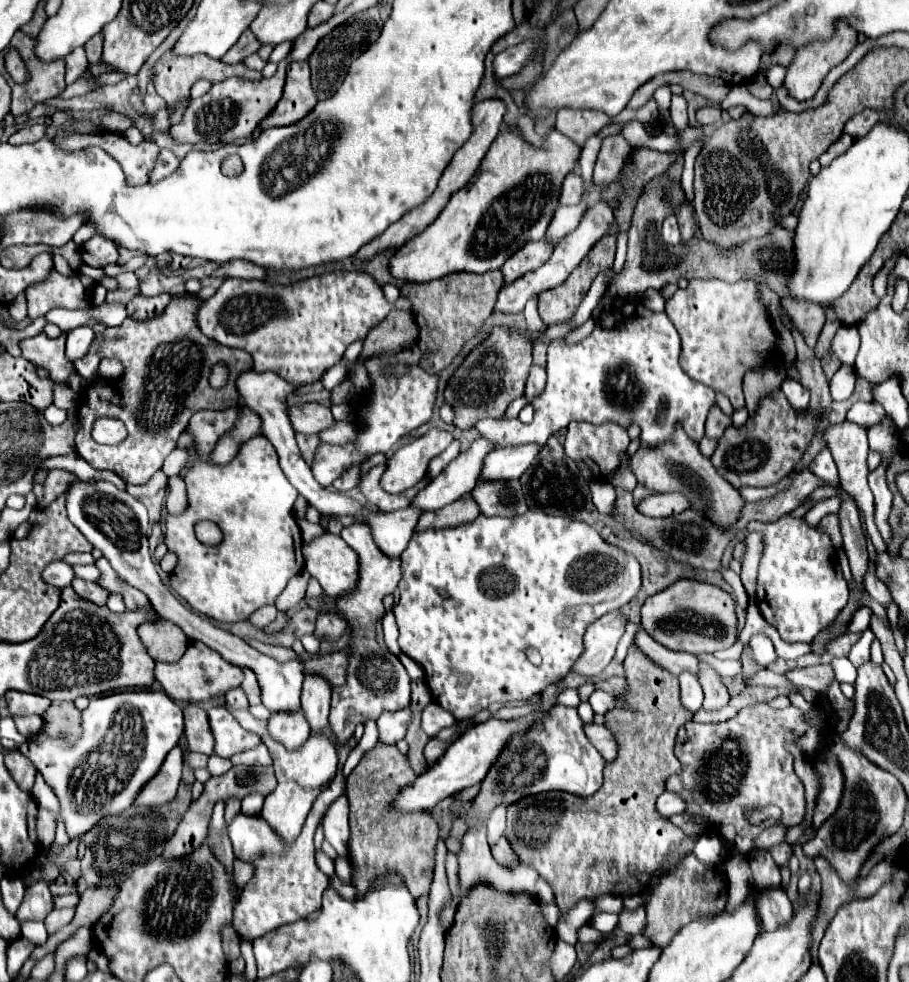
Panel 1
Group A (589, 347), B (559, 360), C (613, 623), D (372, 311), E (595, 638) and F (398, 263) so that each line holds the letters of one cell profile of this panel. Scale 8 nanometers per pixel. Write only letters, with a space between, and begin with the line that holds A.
A B
C E
D
F

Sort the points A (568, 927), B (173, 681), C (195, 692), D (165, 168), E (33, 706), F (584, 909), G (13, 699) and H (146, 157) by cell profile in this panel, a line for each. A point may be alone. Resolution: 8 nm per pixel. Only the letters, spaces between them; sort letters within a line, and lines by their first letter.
A F
B C
D
E G
H

